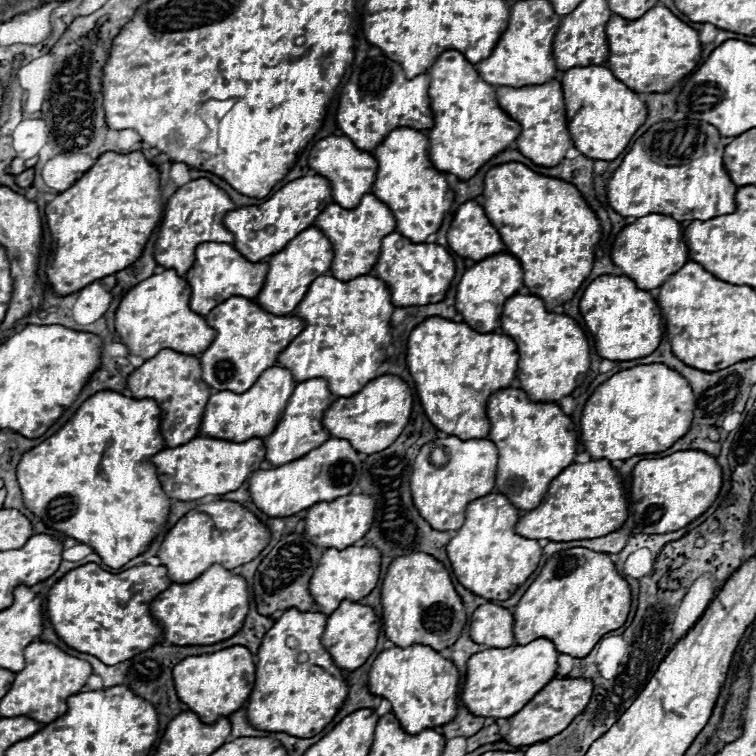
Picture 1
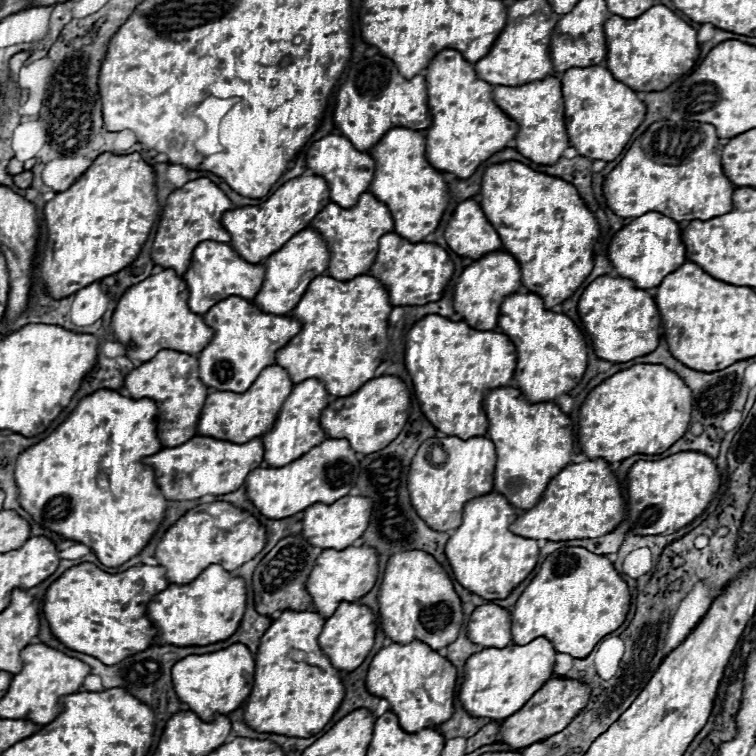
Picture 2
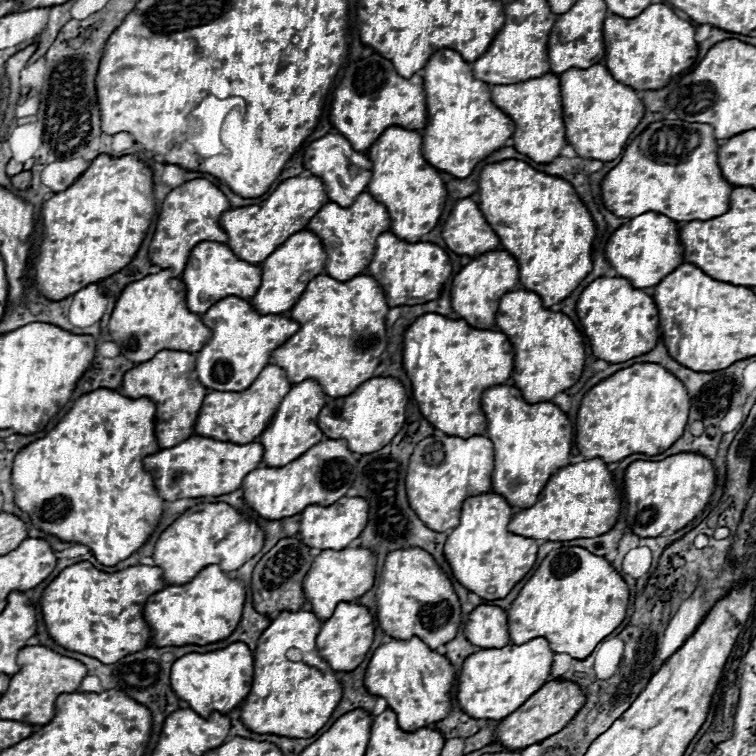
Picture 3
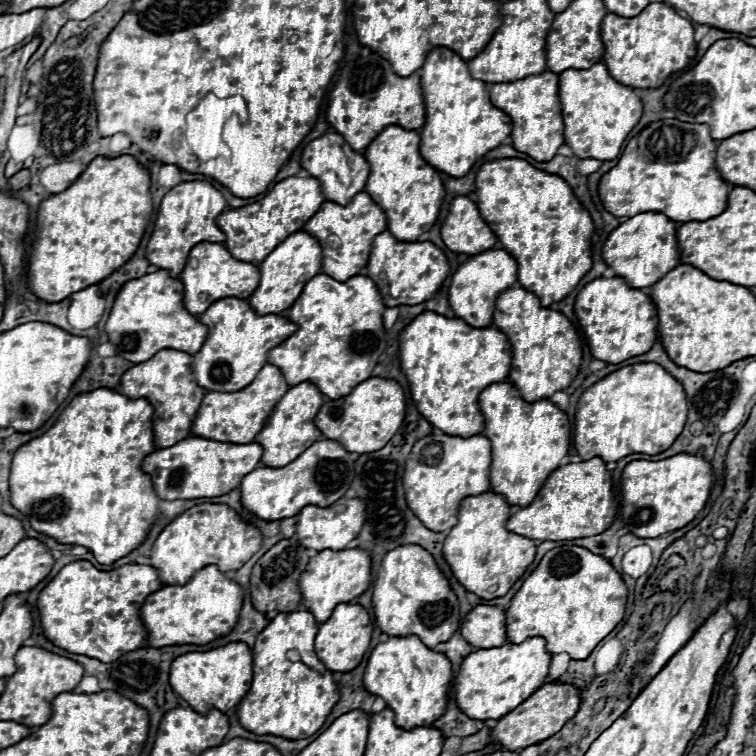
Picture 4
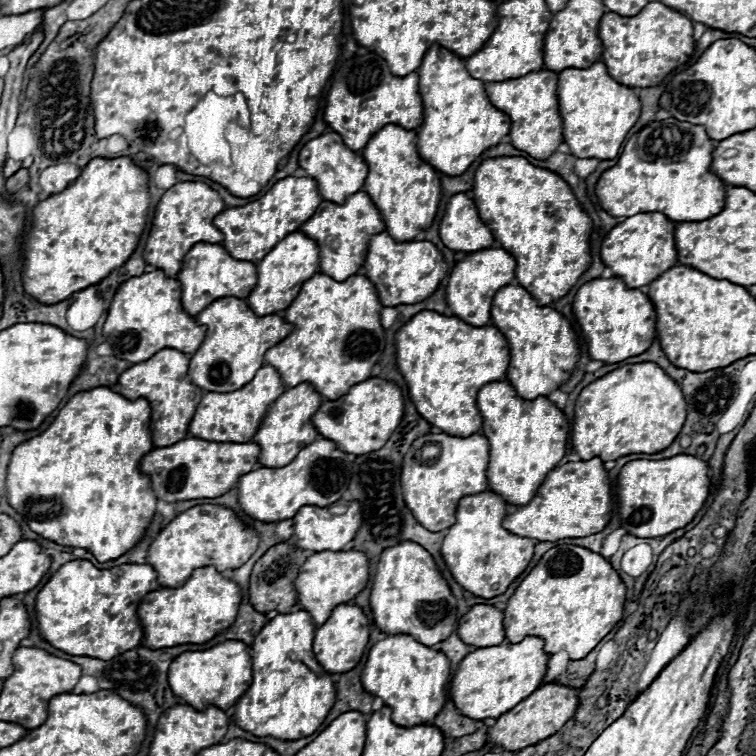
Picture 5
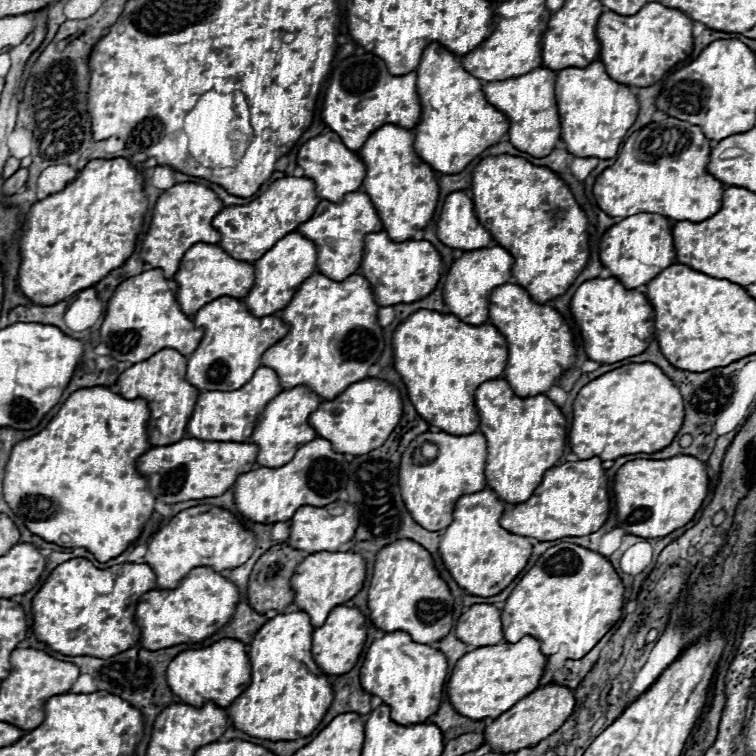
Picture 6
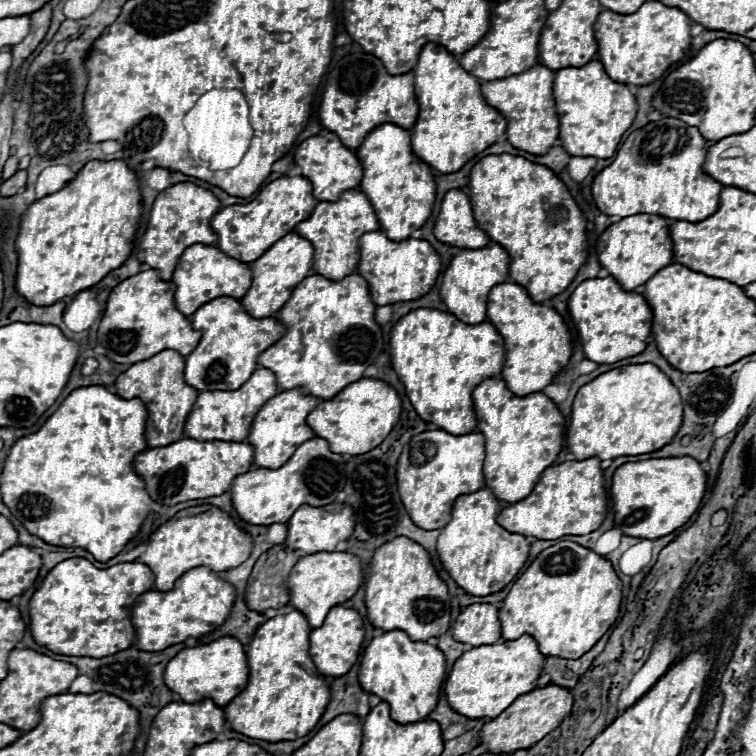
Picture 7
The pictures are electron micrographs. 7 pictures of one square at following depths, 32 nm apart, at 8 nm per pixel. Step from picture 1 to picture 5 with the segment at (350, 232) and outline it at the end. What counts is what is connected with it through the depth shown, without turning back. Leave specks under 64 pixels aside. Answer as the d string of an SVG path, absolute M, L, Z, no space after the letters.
M364 192L352 194L344 204L324 200L320 204L320 210L316 210L316 214L308 222L304 222L304 226L300 226L300 232L314 238L320 246L322 274L338 282L344 282L346 278L358 274L358 270L364 266L370 238L384 230L386 230L386 224L384 224L380 210L374 206L374 202Z

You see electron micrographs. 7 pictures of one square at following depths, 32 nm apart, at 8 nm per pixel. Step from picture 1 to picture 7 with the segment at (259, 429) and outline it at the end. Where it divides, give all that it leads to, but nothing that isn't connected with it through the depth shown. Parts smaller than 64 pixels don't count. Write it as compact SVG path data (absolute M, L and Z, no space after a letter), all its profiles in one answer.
M258 368L254 370L252 378L240 386L238 390L224 392L224 390L210 390L210 392L200 392L198 400L186 420L184 426L184 436L194 438L194 440L226 440L226 442L244 442L250 434L250 428L254 424L256 414L262 410L262 406L278 394L276 386L276 376L272 370Z

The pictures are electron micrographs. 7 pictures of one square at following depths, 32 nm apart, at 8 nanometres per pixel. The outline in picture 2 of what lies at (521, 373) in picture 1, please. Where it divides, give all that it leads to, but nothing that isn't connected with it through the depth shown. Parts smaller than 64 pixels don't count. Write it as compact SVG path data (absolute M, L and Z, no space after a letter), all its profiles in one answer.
M516 292L504 298L498 328L516 344L518 364L514 380L530 402L550 402L568 394L586 372L588 346L584 334L566 314L546 310L540 296Z

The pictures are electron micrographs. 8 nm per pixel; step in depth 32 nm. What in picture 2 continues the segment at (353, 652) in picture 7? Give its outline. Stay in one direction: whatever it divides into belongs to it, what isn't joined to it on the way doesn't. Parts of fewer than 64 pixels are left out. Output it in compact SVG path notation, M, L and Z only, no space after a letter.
M340 602L336 612L324 624L324 630L320 634L320 646L322 646L324 654L328 654L334 668L352 672L372 652L378 626L380 626L380 622L378 622L378 618L372 614L372 610L368 606L358 604L358 602Z

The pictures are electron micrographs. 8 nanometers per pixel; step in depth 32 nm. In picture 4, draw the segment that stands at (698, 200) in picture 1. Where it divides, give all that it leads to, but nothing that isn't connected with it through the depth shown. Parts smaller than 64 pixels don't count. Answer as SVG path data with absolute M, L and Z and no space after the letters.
M680 120L652 122L628 142L620 156L620 162L602 176L598 194L604 208L618 218L632 218L642 212L660 212L674 222L704 222L708 218L720 216L728 206L730 186L720 178L720 172L716 168L716 148L716 140L710 136L710 128L706 124L690 124Z

